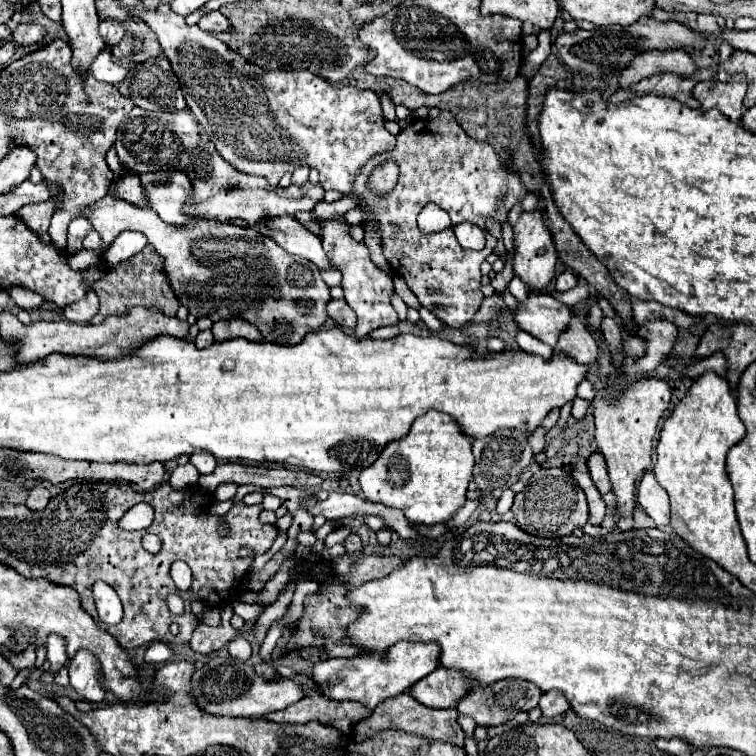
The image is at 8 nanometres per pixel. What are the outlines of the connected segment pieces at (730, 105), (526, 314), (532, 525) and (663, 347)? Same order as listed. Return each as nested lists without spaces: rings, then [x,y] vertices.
[[[734,74],[728,78],[728,82],[718,80],[706,80],[698,82],[694,88],[694,98],[700,100],[702,110],[718,108],[728,120],[740,122],[744,114],[744,94],[746,94],[746,82],[742,74]]]
[[[528,294],[526,302],[518,302],[514,314],[514,324],[532,334],[534,338],[542,340],[548,346],[556,346],[558,336],[566,330],[572,312],[566,304],[558,302],[548,294]]]
[[[540,468],[528,482],[528,486],[516,494],[514,498],[514,522],[534,534],[534,536],[568,536],[574,528],[582,528],[588,522],[588,504],[586,496],[576,484],[576,480],[570,476],[570,472],[562,468]]]
[[[652,320],[652,322],[642,324],[638,334],[648,342],[648,350],[646,350],[644,358],[634,362],[634,368],[640,374],[650,374],[660,364],[664,364],[664,358],[668,358],[668,354],[672,354],[672,346],[676,342],[678,330],[672,322]]]

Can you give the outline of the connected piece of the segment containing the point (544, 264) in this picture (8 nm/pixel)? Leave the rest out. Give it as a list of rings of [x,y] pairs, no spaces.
[[[526,212],[520,214],[518,224],[514,226],[514,274],[530,288],[530,290],[542,290],[552,278],[554,278],[554,266],[556,266],[558,254],[552,242],[550,230],[542,222],[542,212]]]

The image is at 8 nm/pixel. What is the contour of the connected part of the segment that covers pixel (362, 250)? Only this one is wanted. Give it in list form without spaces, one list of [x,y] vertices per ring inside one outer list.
[[[338,216],[332,220],[326,220],[322,226],[322,232],[324,232],[322,246],[324,246],[324,252],[328,254],[328,258],[332,258],[332,266],[342,272],[344,300],[356,312],[356,318],[358,318],[358,322],[354,326],[354,336],[366,338],[376,328],[398,324],[396,310],[390,304],[390,296],[394,292],[394,286],[392,286],[390,274],[384,274],[380,268],[376,268],[372,264],[366,244],[352,240],[348,230],[350,230],[350,226],[340,222]]]

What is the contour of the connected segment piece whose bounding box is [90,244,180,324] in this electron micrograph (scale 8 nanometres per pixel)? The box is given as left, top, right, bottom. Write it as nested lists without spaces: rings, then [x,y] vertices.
[[[146,244],[146,248],[138,254],[134,254],[132,258],[122,260],[112,268],[106,268],[104,276],[98,282],[94,282],[92,288],[100,298],[98,314],[90,320],[92,324],[100,324],[110,314],[124,314],[126,308],[130,308],[132,304],[156,306],[166,316],[176,316],[176,310],[180,306],[176,294],[172,294],[172,288],[168,286],[168,276],[166,276],[166,270],[164,270],[164,258],[160,258],[156,254],[152,244]]]

